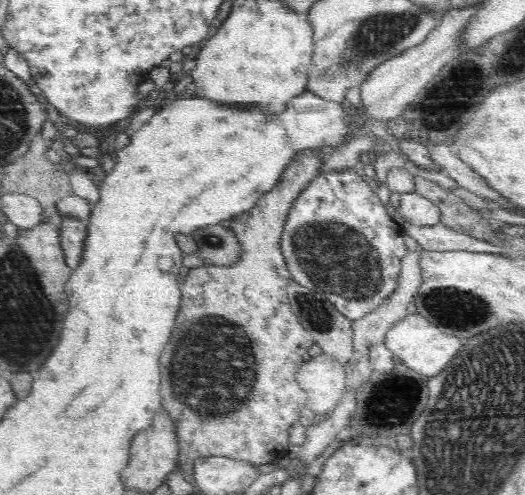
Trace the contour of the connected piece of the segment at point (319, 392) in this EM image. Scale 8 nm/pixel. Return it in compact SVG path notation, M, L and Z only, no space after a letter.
M324 352L304 361L298 367L295 379L307 394L307 408L317 417L323 417L336 408L346 392L344 366Z

